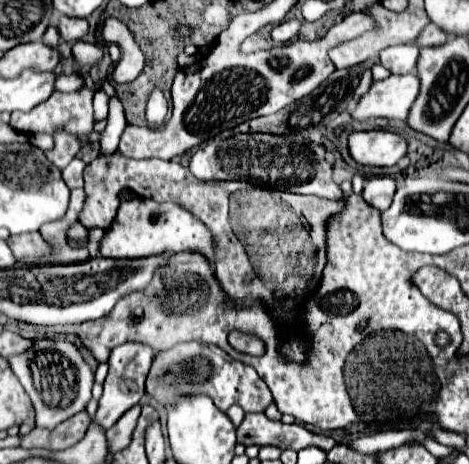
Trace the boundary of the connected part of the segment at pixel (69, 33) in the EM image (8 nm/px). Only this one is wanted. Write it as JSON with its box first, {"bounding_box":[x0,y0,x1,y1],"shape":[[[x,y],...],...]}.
{"bounding_box":[58,16,90,42],"shape":[[[62,16],[60,24],[58,24],[58,30],[60,30],[62,40],[78,42],[88,34],[90,24],[88,24],[86,18],[66,18],[66,16]]]}

